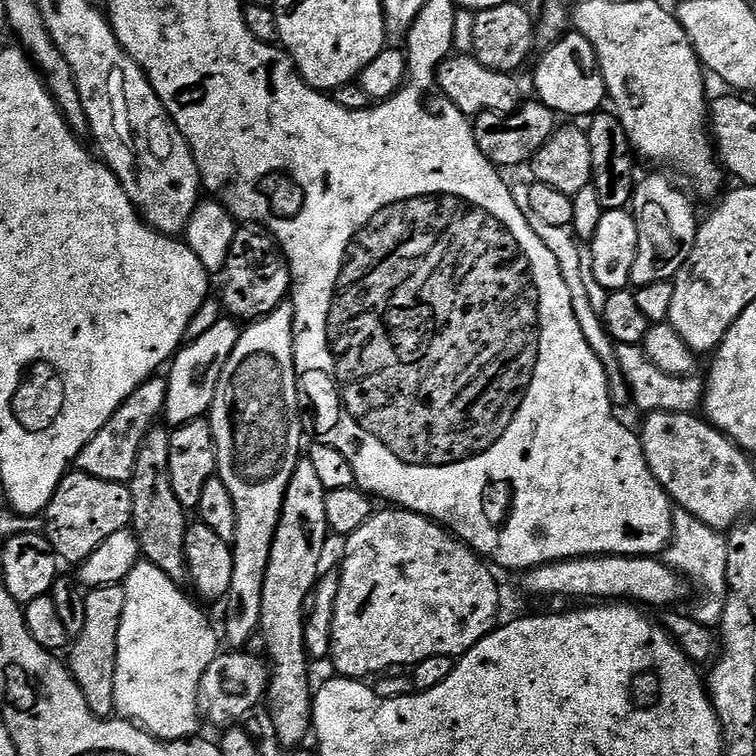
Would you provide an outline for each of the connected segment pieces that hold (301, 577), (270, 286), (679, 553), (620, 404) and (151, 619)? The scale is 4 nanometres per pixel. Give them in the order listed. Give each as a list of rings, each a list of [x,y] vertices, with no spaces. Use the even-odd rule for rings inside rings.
[[[306,458],[296,463],[290,486],[286,486],[286,498],[282,502],[282,514],[274,534],[274,542],[270,546],[270,562],[266,566],[266,582],[262,586],[262,618],[259,635],[264,636],[264,644],[268,647],[267,659],[270,661],[270,679],[266,693],[268,716],[272,719],[272,732],[276,740],[289,750],[303,745],[309,739],[312,727],[313,685],[308,685],[308,664],[310,657],[304,645],[304,618],[306,605],[313,595],[318,583],[318,558],[321,557],[323,543],[330,535],[326,522],[326,494],[328,489],[322,486],[314,466]]]
[[[244,226],[237,231],[222,279],[218,296],[223,311],[237,322],[261,320],[281,307],[290,296],[290,273],[284,252],[269,232],[256,226]]]
[[[677,511],[672,517],[672,538],[662,553],[668,567],[679,572],[693,589],[701,592],[700,601],[690,609],[693,620],[709,626],[719,625],[724,609],[726,586],[726,536],[723,531],[698,522],[689,512]]]
[[[550,226],[540,232],[542,242],[546,246],[546,250],[550,250],[550,254],[554,254],[554,258],[560,267],[562,278],[566,282],[566,286],[570,290],[570,298],[574,306],[574,314],[578,318],[578,326],[582,328],[582,334],[586,338],[586,342],[590,342],[590,350],[594,350],[594,354],[598,354],[598,358],[602,361],[602,370],[606,370],[606,378],[608,379],[608,393],[612,399],[612,407],[616,410],[629,407],[630,395],[626,378],[623,377],[622,370],[619,368],[619,362],[616,360],[616,346],[612,338],[608,335],[608,331],[604,329],[601,315],[591,304],[587,297],[586,287],[583,286],[582,275],[579,270],[581,247],[571,229],[559,228],[558,226]]]
[[[147,562],[136,564],[122,587],[126,594],[126,606],[122,610],[122,622],[118,626],[118,662],[114,674],[115,715],[131,720],[160,740],[187,740],[195,737],[199,733],[196,731],[200,724],[202,725],[198,711],[202,674],[206,674],[206,666],[210,666],[218,654],[217,629],[216,632],[212,629],[212,624],[204,617],[202,609],[192,605],[193,597],[188,597],[177,581],[162,574],[158,566]]]

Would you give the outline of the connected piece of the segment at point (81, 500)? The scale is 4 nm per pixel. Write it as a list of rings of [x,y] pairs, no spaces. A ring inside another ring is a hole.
[[[72,470],[60,481],[58,490],[54,490],[54,498],[50,498],[44,507],[42,532],[63,563],[65,560],[72,566],[78,566],[90,558],[90,554],[94,554],[94,550],[98,550],[98,546],[110,538],[110,534],[118,534],[118,530],[131,525],[133,510],[134,498],[130,498],[127,484],[94,478],[85,472]]]

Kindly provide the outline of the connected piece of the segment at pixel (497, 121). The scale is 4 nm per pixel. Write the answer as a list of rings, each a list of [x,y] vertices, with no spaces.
[[[539,100],[521,103],[513,112],[482,112],[475,117],[472,133],[478,142],[478,150],[491,164],[501,170],[516,168],[519,164],[527,165],[537,150],[551,138],[558,127],[557,113],[552,112]]]

